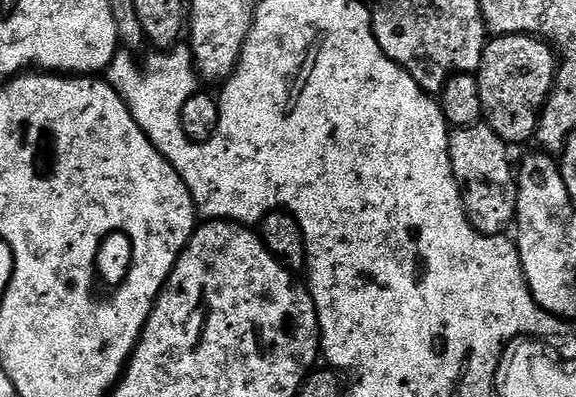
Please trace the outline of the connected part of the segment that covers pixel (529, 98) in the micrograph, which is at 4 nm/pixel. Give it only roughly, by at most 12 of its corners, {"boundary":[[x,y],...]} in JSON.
{"boundary":[[532,35],[488,39],[483,120],[508,146],[534,137],[557,52]]}

